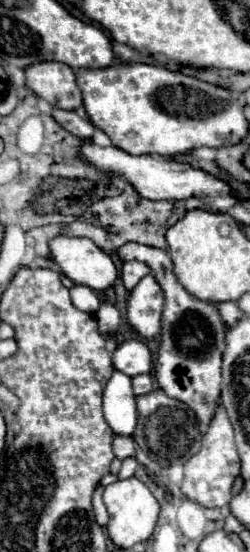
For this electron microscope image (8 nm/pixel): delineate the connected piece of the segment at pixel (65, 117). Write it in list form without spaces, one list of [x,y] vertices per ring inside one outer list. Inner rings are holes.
[[[53,108],[51,116],[55,118],[55,122],[65,128],[67,132],[79,136],[79,138],[93,138],[95,134],[95,126],[87,120],[83,120],[81,116],[77,116],[77,112],[71,110],[63,110],[63,108]]]

